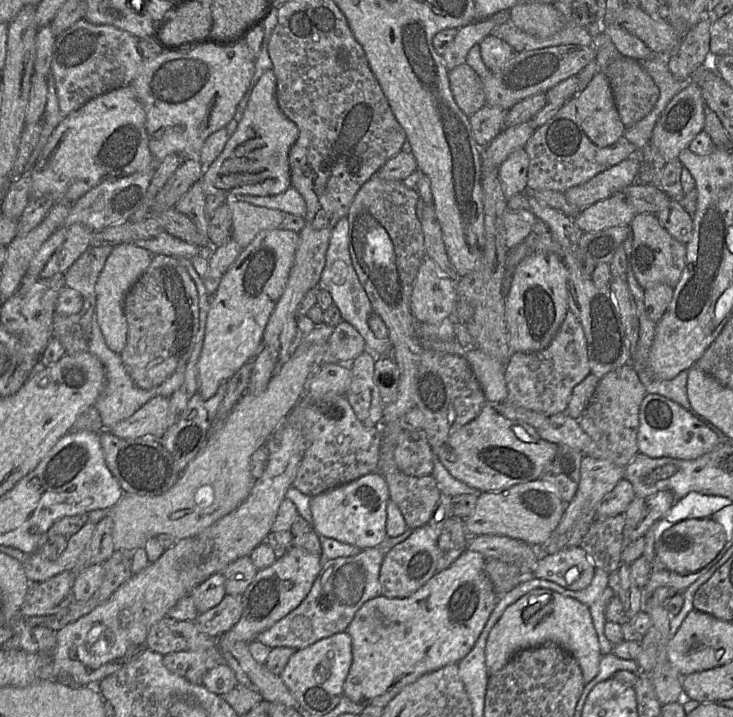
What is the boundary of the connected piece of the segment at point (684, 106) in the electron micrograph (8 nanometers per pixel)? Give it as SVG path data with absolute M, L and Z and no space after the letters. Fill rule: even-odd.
M688 79L685 87L668 103L658 117L652 132L652 141L666 162L677 160L680 152L688 149L692 140L703 131L705 101L700 87Z

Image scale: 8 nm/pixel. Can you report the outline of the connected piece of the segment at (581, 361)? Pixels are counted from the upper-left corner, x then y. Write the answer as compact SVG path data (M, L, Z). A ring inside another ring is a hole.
M567 311L557 333L547 347L531 352L512 352L505 364L507 396L503 403L519 406L546 417L565 412L573 389L589 374L587 341L581 323Z

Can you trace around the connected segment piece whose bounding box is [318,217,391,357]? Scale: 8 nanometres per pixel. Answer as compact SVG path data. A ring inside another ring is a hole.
M346 217L340 219L332 229L325 255L325 266L318 287L326 289L330 293L333 304L340 311L342 320L351 324L362 336L365 342L365 351L377 357L391 356L389 339L380 340L376 338L368 325L368 317L373 309L351 262L348 248L348 220Z

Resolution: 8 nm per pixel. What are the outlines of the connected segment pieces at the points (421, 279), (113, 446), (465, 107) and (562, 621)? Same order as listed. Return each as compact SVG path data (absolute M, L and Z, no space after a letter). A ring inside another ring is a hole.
M425 255L417 272L410 312L417 323L437 324L453 317L456 306L456 279L445 277Z
M107 430L99 433L99 439L106 466L124 494L151 497L161 495L176 484L182 473L175 469L173 460L164 450L159 439L153 437L120 439Z
M463 63L448 71L453 98L463 113L470 117L486 105L482 81L475 71Z
M534 589L508 606L490 630L485 644L488 677L501 670L516 652L546 643L558 645L572 655L581 669L584 686L597 675L601 653L589 607L550 589Z

